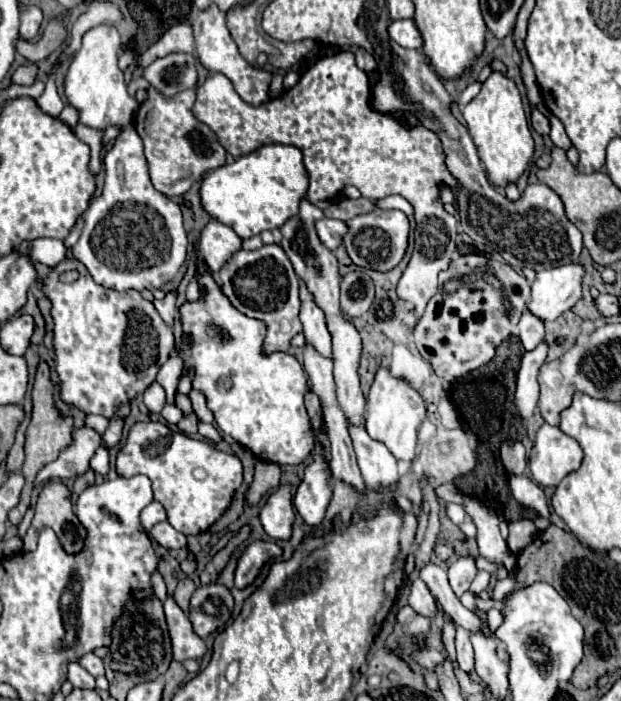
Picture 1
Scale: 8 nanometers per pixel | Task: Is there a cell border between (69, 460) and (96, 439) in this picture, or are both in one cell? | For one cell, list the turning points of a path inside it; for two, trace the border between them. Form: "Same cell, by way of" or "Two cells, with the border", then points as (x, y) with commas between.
Same cell, by way of (82, 453)

